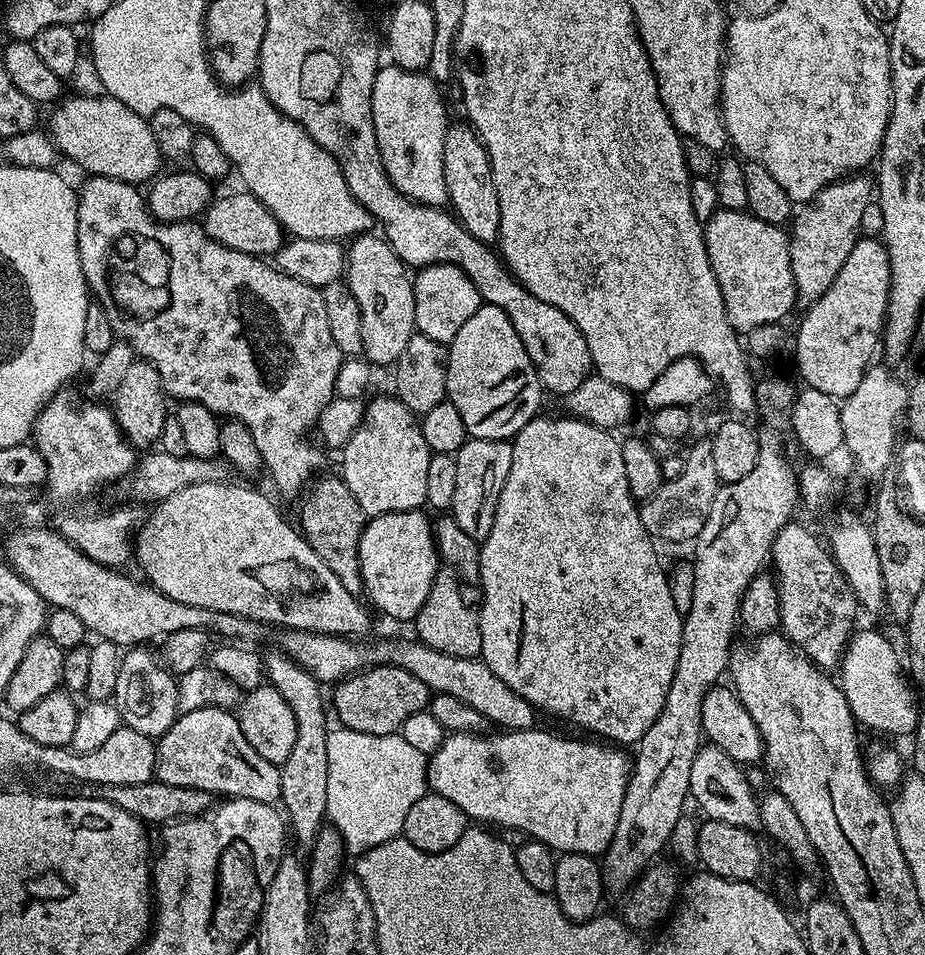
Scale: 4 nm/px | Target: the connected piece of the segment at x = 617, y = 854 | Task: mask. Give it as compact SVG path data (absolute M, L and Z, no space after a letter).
M772 376L769 380L760 380L756 386L755 411L760 412L760 420L768 432L761 431L760 453L758 462L746 478L739 482L721 484L714 494L714 502L710 506L710 515L706 518L706 526L696 536L696 560L691 561L694 570L694 594L690 598L690 610L683 613L684 625L682 626L682 646L678 654L678 666L674 670L674 678L670 682L670 690L666 694L666 706L662 706L662 714L642 734L640 743L635 745L636 760L631 761L628 785L622 798L622 806L618 814L618 826L614 826L614 838L610 842L608 851L602 856L602 871L604 882L609 893L620 892L632 887L636 879L644 873L657 859L656 856L668 844L668 839L676 832L680 824L680 815L684 812L684 803L689 803L690 769L694 766L694 758L702 747L704 727L702 726L702 698L711 688L721 683L720 675L728 672L728 662L732 659L734 641L732 635L738 632L740 619L740 603L744 591L756 576L761 575L760 568L769 563L774 538L792 519L792 511L796 504L801 503L800 482L797 469L792 469L790 461L784 457L780 449L780 436L776 432L785 431L792 415L792 404L796 401L796 392L780 376Z

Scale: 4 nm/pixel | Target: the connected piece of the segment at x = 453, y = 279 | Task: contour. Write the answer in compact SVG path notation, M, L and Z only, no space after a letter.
M428 264L419 269L415 273L412 289L416 332L445 346L452 343L458 330L462 330L470 318L474 318L482 303L475 282L453 264Z

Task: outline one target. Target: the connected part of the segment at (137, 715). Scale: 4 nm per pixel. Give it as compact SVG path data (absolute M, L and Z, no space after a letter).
M136 646L121 657L112 703L118 710L121 723L125 727L153 738L159 738L179 716L177 710L178 685L173 673L157 655L155 657L149 650L150 648L146 646Z

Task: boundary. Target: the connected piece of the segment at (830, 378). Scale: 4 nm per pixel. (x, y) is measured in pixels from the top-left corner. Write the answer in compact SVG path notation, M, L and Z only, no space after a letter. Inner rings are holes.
M883 239L857 240L830 290L807 305L805 312L808 313L800 320L800 329L796 332L796 368L807 387L837 398L858 390L858 382L862 382L873 363L872 355L876 348L878 352L882 340L891 289L890 258Z

